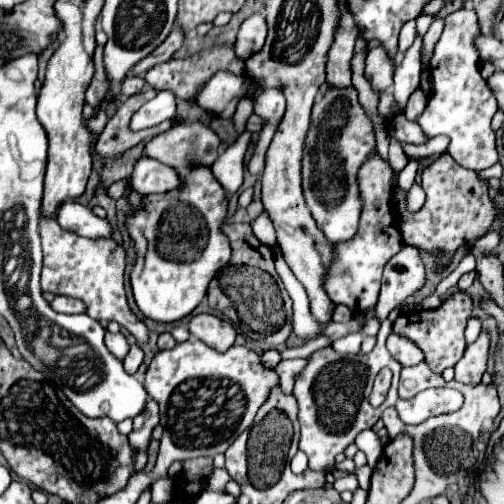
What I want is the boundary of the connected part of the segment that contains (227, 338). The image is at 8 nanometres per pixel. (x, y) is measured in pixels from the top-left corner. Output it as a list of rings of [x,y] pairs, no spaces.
[[[211,313],[195,315],[189,321],[189,331],[195,339],[201,339],[215,351],[227,351],[235,341],[235,329],[231,323]]]

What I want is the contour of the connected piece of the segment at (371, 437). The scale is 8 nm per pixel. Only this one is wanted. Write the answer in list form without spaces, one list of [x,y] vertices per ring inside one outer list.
[[[367,429],[367,431],[363,431],[359,437],[357,437],[357,441],[355,441],[355,445],[360,451],[366,453],[367,456],[367,464],[374,469],[377,465],[378,460],[381,457],[381,453],[383,452],[380,442],[380,437],[377,433],[373,433],[371,429]]]

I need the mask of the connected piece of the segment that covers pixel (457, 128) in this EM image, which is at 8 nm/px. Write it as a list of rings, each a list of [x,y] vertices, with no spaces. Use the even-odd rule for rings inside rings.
[[[463,7],[445,17],[445,29],[435,45],[431,57],[431,77],[435,89],[427,101],[423,115],[417,119],[427,139],[435,135],[449,135],[449,155],[465,169],[483,171],[499,161],[497,147],[493,141],[491,119],[497,111],[497,99],[493,97],[487,81],[479,73],[479,51],[475,39],[481,35],[477,13],[471,7]]]

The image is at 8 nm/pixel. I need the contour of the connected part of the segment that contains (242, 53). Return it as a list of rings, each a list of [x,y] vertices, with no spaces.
[[[261,13],[251,15],[249,19],[243,21],[243,25],[239,27],[237,33],[237,41],[235,41],[235,55],[243,61],[247,61],[251,55],[255,55],[257,51],[261,51],[263,43],[265,43],[265,35],[267,35],[267,25],[265,25],[265,17]]]

